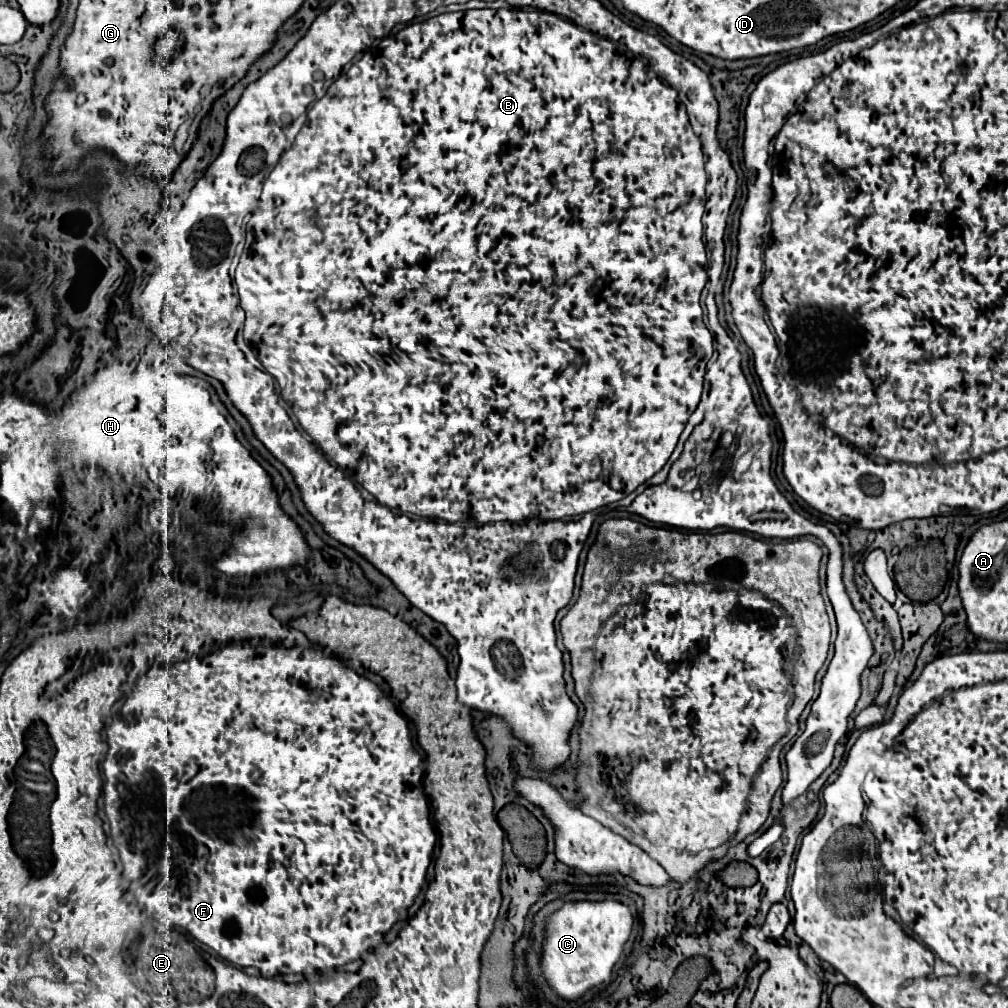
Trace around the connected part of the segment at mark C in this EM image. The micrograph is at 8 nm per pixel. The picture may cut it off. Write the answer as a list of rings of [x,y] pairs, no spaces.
[[[567,902],[547,924],[543,972],[555,992],[567,1000],[579,998],[599,982],[611,980],[611,970],[633,930],[633,914],[621,902]]]

